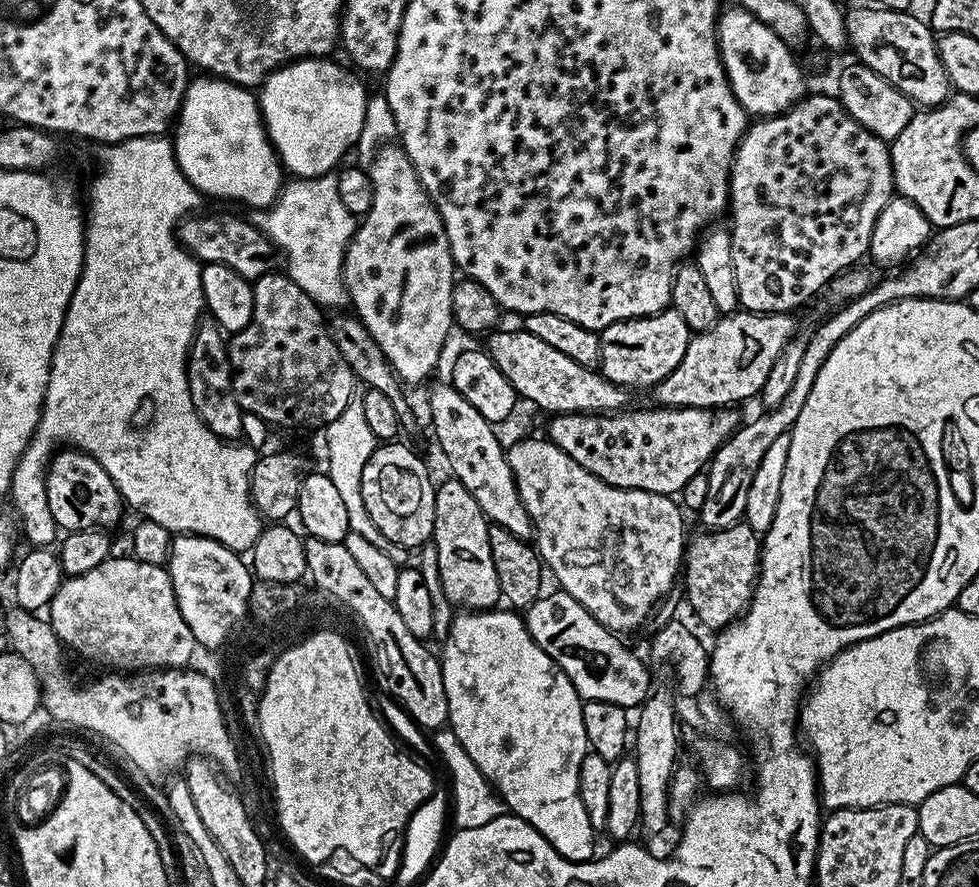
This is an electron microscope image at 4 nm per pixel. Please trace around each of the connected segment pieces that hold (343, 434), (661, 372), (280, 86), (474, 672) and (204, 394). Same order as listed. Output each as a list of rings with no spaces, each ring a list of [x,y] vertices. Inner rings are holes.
[[[353,394],[346,410],[342,410],[342,414],[338,414],[338,418],[334,418],[334,422],[327,424],[322,435],[324,435],[325,442],[328,443],[326,475],[330,478],[330,482],[334,482],[338,495],[346,505],[346,514],[350,518],[348,523],[350,531],[362,535],[376,549],[382,550],[382,553],[386,554],[386,557],[390,558],[390,561],[397,566],[407,565],[409,563],[408,556],[410,556],[409,549],[390,542],[390,538],[386,538],[386,534],[382,534],[382,530],[378,530],[378,526],[374,526],[370,514],[366,514],[366,502],[362,502],[362,470],[366,470],[366,462],[370,462],[370,454],[374,454],[374,450],[378,446],[378,441],[374,438],[374,433],[370,431],[370,425],[366,422],[362,395]]]
[[[671,306],[657,316],[640,316],[637,320],[623,320],[600,333],[600,362],[602,375],[619,388],[651,389],[666,378],[682,362],[690,339],[690,329],[682,314]]]
[[[332,58],[291,61],[270,73],[259,89],[260,111],[268,139],[281,165],[287,171],[289,168],[293,177],[329,175],[341,163],[339,160],[355,149],[362,134],[369,89],[364,89],[361,77],[351,67],[343,68],[334,61]]]
[[[464,610],[452,620],[452,625],[448,628],[448,637],[444,640],[444,656],[439,657],[442,678],[446,686],[446,702],[448,703],[448,724],[450,730],[462,742],[466,754],[482,770],[482,774],[487,778],[489,784],[496,789],[501,801],[506,805],[507,811],[513,816],[522,818],[538,830],[562,854],[562,858],[567,860],[582,861],[593,859],[596,848],[597,833],[590,826],[590,818],[586,818],[586,806],[582,806],[582,798],[578,794],[578,766],[582,766],[582,758],[590,751],[588,739],[586,738],[586,726],[582,726],[582,701],[580,695],[574,690],[570,678],[553,662],[550,654],[542,650],[529,634],[523,619],[515,611],[504,610]]]
[[[207,314],[201,315],[188,351],[188,385],[190,402],[194,402],[194,410],[206,427],[222,440],[239,441],[244,434],[242,418],[245,413],[238,406],[238,398],[234,398],[228,340],[220,325]]]

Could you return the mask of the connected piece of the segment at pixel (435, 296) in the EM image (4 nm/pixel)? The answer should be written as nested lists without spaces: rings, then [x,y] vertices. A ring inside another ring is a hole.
[[[388,142],[377,148],[376,156],[370,165],[370,175],[374,186],[374,202],[370,206],[368,213],[359,221],[357,230],[348,244],[348,253],[344,256],[344,286],[348,289],[348,299],[351,307],[356,307],[353,308],[355,315],[359,316],[360,321],[366,326],[366,330],[370,330],[374,342],[378,342],[378,346],[382,346],[382,354],[386,354],[386,358],[397,376],[405,385],[420,384],[435,370],[436,363],[439,362],[440,355],[444,352],[444,343],[448,340],[448,331],[453,331],[454,328],[452,323],[452,285],[454,283],[452,272],[454,273],[454,265],[450,242],[446,238],[444,223],[438,214],[436,205],[426,194],[426,190],[416,173],[416,168],[399,143]]]

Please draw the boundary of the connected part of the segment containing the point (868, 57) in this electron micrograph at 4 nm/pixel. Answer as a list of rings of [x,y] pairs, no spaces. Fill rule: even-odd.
[[[883,6],[852,9],[849,7],[844,21],[846,22],[851,51],[854,50],[860,55],[857,56],[859,63],[866,65],[870,70],[874,70],[882,78],[886,78],[898,90],[902,90],[902,94],[906,94],[906,98],[910,98],[913,105],[930,109],[948,99],[950,95],[948,75],[938,58],[937,37],[929,25],[912,18],[907,10],[897,10]]]

